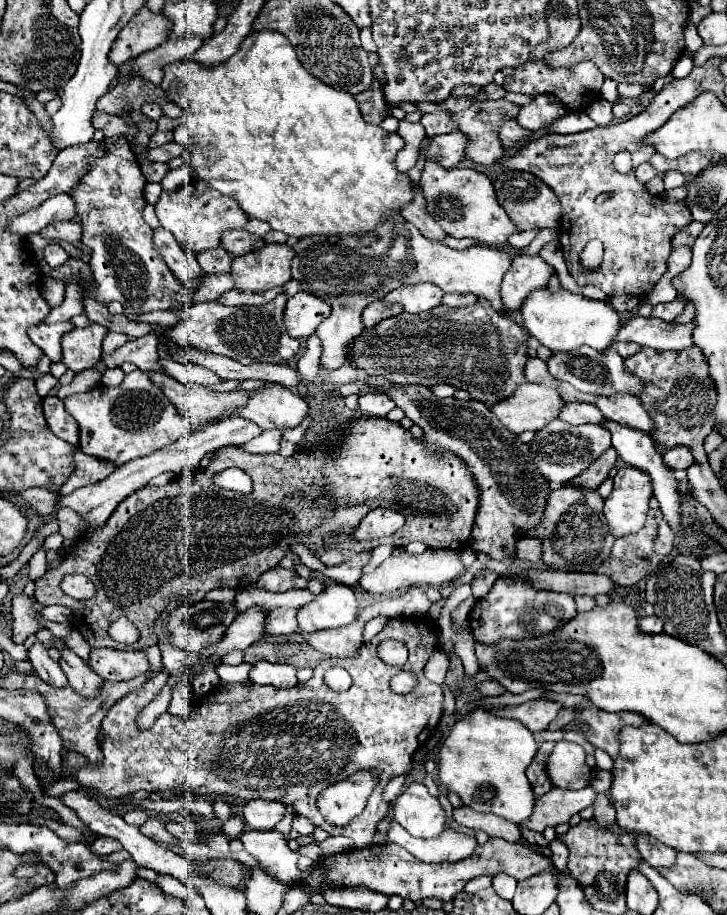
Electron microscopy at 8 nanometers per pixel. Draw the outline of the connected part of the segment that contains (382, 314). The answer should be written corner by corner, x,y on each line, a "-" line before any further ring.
376,299
372,301
372,305
368,305
362,313
362,319
364,319
364,327
374,327
378,321
386,319
386,317
394,317
402,313
400,305
388,305
384,299

